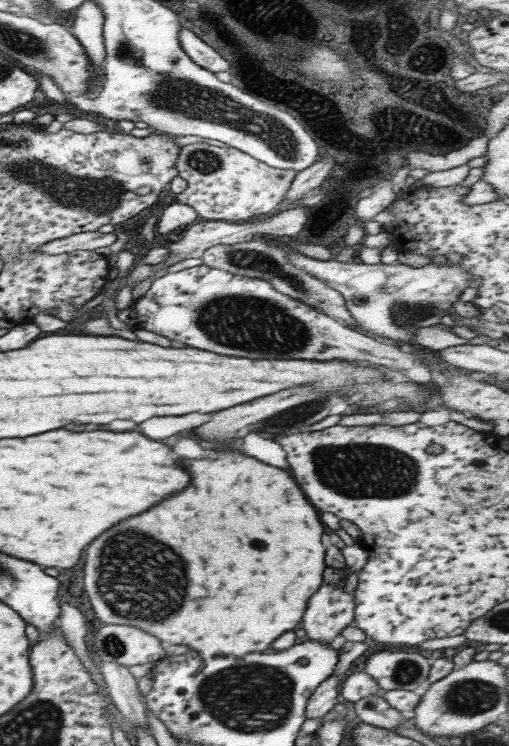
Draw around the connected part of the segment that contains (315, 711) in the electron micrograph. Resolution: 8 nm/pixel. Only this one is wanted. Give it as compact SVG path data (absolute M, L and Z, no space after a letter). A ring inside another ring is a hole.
M330 674L315 690L309 695L305 707L306 720L313 718L321 718L328 713L337 702L337 690L339 690L340 682L345 678L338 674Z

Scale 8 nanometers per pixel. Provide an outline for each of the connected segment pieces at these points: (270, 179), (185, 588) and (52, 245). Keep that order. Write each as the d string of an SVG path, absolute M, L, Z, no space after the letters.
M190 143L180 147L175 168L179 178L187 183L186 188L176 194L179 203L186 204L205 220L219 219L227 222L249 220L257 214L267 214L277 204L284 200L285 193L297 171L273 168L255 160L252 156L233 147L217 147L206 143Z
M219 450L199 460L187 460L185 464L185 472L189 472L191 478L185 490L193 490L191 496L199 498L205 498L203 492L213 494L213 500L209 500L209 508L213 518L221 516L219 526L225 522L225 532L235 530L241 534L241 530L237 528L243 526L245 532L245 526L249 522L249 526L253 524L253 534L263 534L267 540L263 538L263 542L259 544L249 544L245 548L245 556L219 556L235 560L227 568L219 570L219 574L203 576L205 560L199 560L197 556L181 556L181 492L175 492L147 512L121 520L121 524L105 530L103 536L97 536L97 540L89 544L83 564L83 586L87 600L95 617L103 624L128 624L140 628L158 638L162 644L169 642L189 646L193 656L198 656L198 652L201 658L261 652L279 634L295 628L295 624L301 620L307 598L319 588L319 576L325 570L325 556L321 546L323 526L317 520L315 508L307 504L297 484L281 468L267 466L249 456L229 450Z
M98 231L80 232L75 233L60 239L43 243L39 248L36 248L38 252L43 254L61 254L63 252L73 252L75 250L87 250L92 251L95 248L103 248L103 246L109 246L114 242L116 236L112 233L102 234Z

